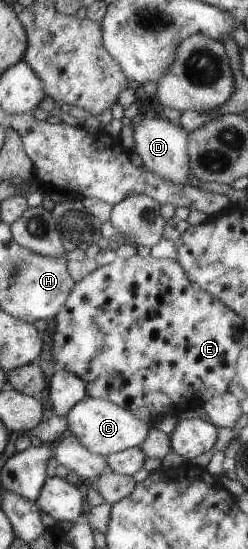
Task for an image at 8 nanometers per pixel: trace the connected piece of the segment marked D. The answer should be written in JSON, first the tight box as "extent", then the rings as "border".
{"extent":[132,118,189,185],"border":[[[143,118],[133,126],[133,148],[132,157],[140,165],[150,170],[159,178],[171,181],[178,185],[187,184],[189,171],[189,159],[187,156],[187,131],[176,127],[168,119]]]}

